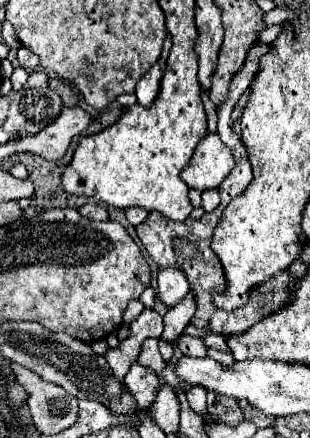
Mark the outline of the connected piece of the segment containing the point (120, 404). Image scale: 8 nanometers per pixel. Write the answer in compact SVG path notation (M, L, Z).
M126 393L122 395L122 399L114 399L114 403L108 403L108 409L114 413L130 413L130 411L136 411L138 405L134 403L134 397Z

